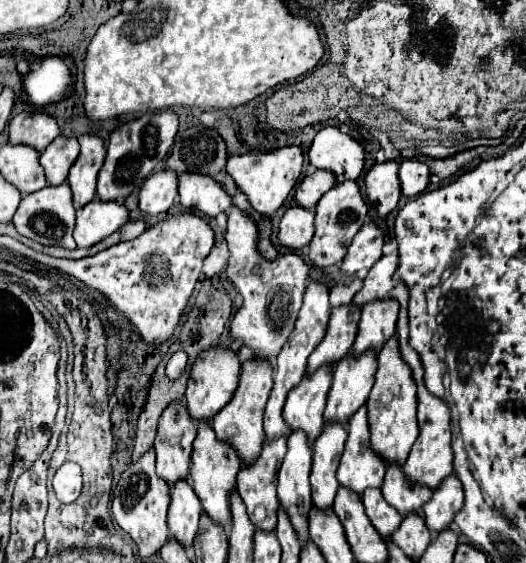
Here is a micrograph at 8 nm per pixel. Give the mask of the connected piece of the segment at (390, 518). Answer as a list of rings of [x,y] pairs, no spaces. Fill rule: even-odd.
[[[366,489],[362,495],[364,507],[366,507],[366,515],[370,517],[374,529],[388,539],[398,525],[402,523],[402,515],[398,515],[398,511],[394,511],[394,507],[390,507],[384,499],[382,493],[378,489]]]

